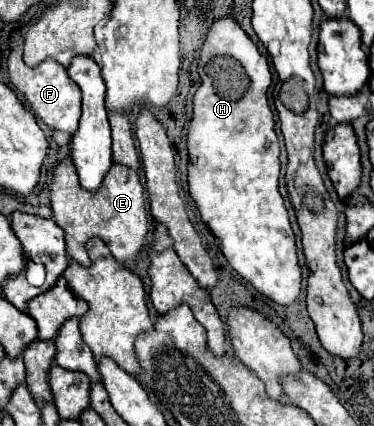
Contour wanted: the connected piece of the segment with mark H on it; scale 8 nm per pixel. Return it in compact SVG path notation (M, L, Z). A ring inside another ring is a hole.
M223 18L217 20L209 34L207 40L201 48L201 58L199 58L199 76L201 76L201 86L197 88L197 94L193 98L193 120L191 120L191 128L189 128L189 138L187 138L187 146L189 146L189 192L201 212L201 220L211 228L211 232L215 234L215 238L221 244L221 252L225 254L225 258L229 260L229 264L261 294L265 294L267 298L271 298L273 302L281 304L281 306L289 306L293 304L299 294L301 294L301 268L299 268L299 258L297 258L297 246L295 246L295 234L291 230L289 224L289 214L285 208L285 202L279 194L279 170L281 170L281 148L279 148L279 140L275 134L275 120L273 120L273 112L269 108L267 102L267 88L271 84L271 72L269 72L269 62L267 58L257 50L255 42L237 26L237 22L233 18Z

